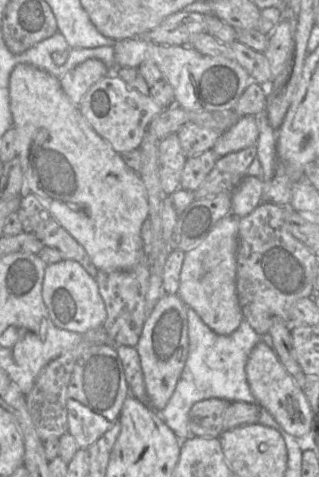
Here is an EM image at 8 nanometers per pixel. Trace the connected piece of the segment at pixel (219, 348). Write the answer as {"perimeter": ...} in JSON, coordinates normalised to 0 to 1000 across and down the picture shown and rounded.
{"perimeter":[[[586,642],[589,748],[545,824],[508,860],[508,878],[564,925],[602,912],[589,895],[589,870],[599,853],[624,841],[655,834],[690,834],[718,843],[774,843],[809,847],[787,824],[774,788],[771,761],[790,732],[815,717],[828,717],[859,732],[853,706],[837,698],[809,700],[762,669],[743,692],[721,702],[687,702],[665,694],[599,644]]]}

